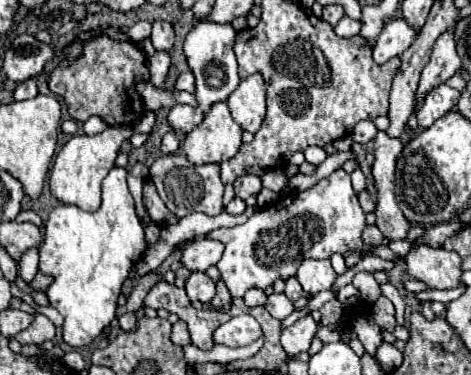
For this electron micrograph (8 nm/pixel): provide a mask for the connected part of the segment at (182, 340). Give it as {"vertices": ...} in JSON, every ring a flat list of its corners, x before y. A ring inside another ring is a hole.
{"vertices":[[177,321,177,323,173,325,171,341,173,341,175,345,181,345,181,347,185,347,185,345,189,345,189,343,191,343,191,339,189,339,189,329,187,329,187,323,183,323,183,321]]}

